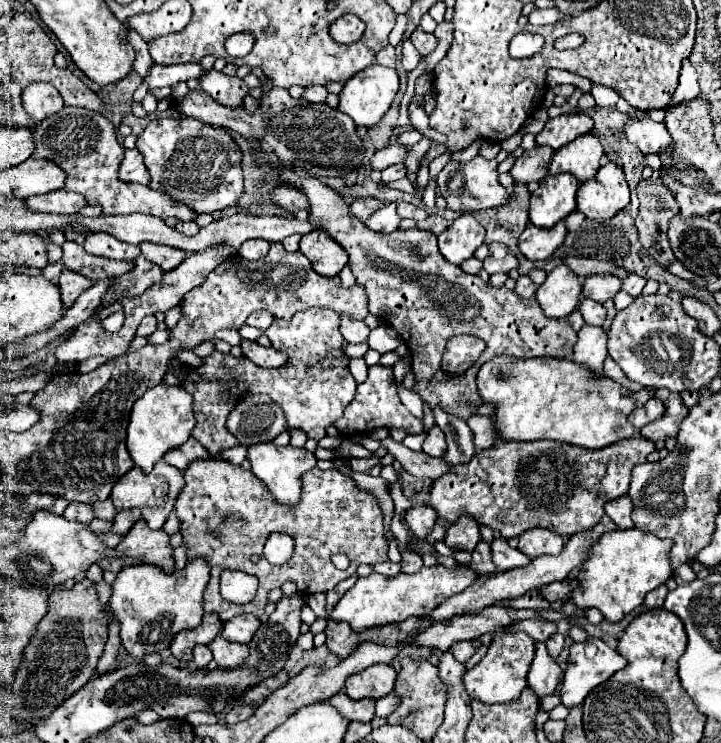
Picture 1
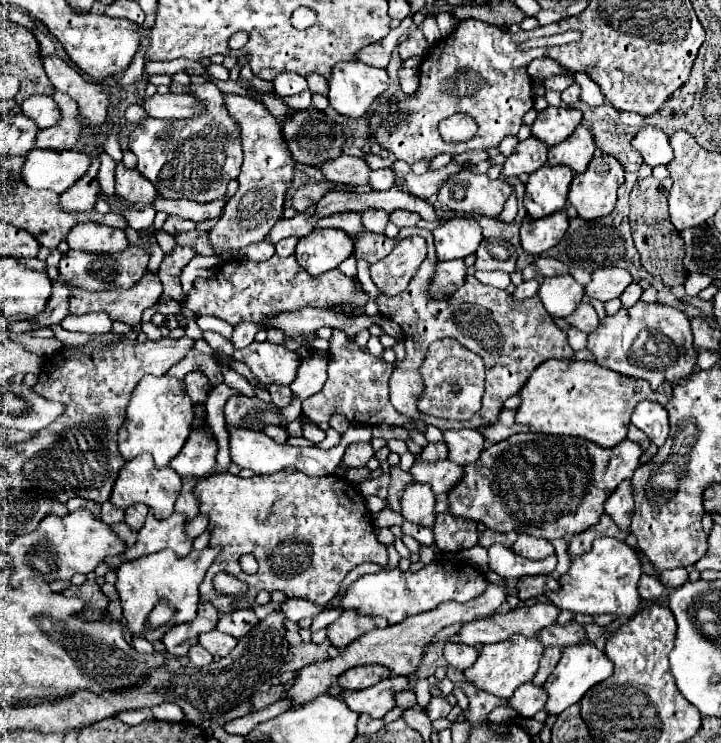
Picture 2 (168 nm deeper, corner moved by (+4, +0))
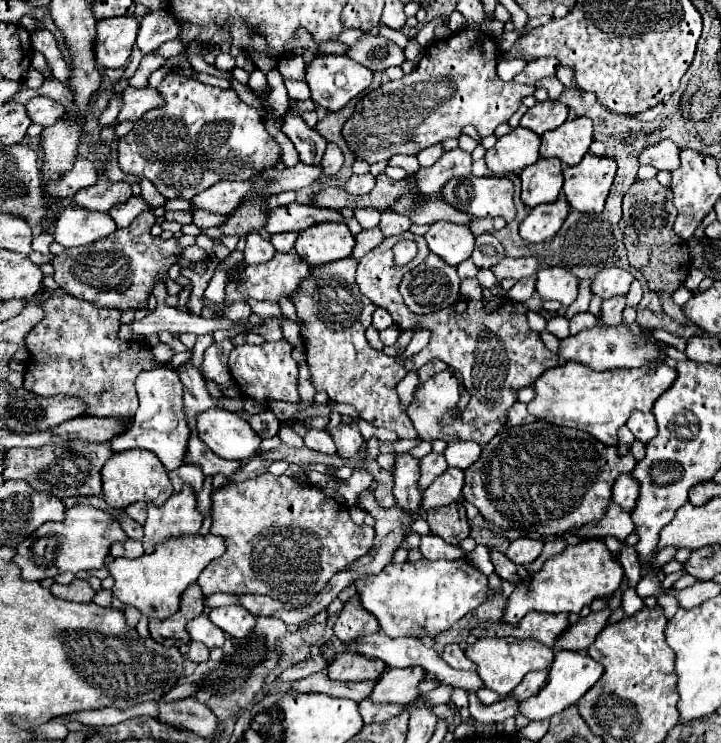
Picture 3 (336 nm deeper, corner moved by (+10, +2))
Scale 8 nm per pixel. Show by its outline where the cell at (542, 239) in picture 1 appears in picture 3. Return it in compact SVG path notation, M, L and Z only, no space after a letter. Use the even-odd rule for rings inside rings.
M558 198L550 204L540 204L532 208L532 212L526 216L526 220L520 224L520 236L526 242L544 242L550 240L556 230L560 230L562 222L568 216L568 202L564 198Z

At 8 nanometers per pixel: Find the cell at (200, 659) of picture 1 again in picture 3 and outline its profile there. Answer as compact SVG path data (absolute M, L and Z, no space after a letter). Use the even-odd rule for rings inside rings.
M190 642L188 646L188 658L196 664L200 662L208 662L208 656L210 656L210 650L204 646L204 644L198 644L198 642Z

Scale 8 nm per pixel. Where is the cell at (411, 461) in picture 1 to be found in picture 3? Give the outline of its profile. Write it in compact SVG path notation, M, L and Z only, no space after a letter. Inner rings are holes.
M448 468L440 478L436 478L424 492L424 508L432 510L436 506L446 506L458 502L464 486L464 472L458 468Z

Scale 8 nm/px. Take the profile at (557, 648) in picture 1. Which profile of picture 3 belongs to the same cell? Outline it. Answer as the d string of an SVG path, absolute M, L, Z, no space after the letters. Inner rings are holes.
M540 670L540 672L530 672L524 676L524 682L520 682L520 686L516 686L516 690L512 692L512 698L516 700L526 700L530 698L532 694L536 694L542 684L546 682L546 676L548 676L548 670Z

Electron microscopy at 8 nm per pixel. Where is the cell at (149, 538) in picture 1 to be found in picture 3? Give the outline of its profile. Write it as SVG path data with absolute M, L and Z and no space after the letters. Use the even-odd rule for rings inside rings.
M184 484L178 494L172 494L164 506L148 506L148 520L144 524L144 552L152 552L158 542L166 538L180 538L198 534L204 516L196 510L196 494L192 486Z

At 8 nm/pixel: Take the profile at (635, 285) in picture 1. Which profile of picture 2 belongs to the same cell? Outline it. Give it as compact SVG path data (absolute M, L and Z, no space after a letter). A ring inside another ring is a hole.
M632 282L632 284L622 292L622 296L620 296L622 306L624 306L624 308L634 306L634 304L640 300L640 296L642 296L642 286L640 286L638 282Z

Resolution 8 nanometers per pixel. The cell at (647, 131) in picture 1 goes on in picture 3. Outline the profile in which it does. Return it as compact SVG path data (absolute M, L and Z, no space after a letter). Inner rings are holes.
M670 140L658 142L654 146L648 146L640 154L640 164L650 164L658 170L672 172L676 170L676 166L680 166L680 148Z

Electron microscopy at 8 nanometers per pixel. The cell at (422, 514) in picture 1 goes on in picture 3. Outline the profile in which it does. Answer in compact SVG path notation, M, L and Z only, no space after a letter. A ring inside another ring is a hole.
M398 454L394 464L394 496L408 512L416 512L420 506L418 478L420 478L420 460L410 454Z

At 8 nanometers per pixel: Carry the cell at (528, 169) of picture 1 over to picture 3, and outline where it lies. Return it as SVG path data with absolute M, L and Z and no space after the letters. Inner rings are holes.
M516 126L510 134L498 138L496 146L486 152L484 160L494 176L504 176L508 172L520 174L526 166L540 158L538 148L540 136L532 130Z

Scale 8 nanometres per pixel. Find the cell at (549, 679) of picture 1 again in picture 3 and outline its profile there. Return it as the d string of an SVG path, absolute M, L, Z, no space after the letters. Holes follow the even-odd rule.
M470 694L470 714L474 720L484 722L484 724L498 724L504 722L510 716L518 714L518 702L514 698L506 698L506 700L498 700L490 706L482 706L482 702L478 700L476 694Z

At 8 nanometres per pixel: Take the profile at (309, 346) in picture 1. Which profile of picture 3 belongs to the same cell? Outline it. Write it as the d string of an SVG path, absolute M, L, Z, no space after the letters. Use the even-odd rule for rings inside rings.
M306 430L302 438L304 438L304 444L306 444L310 450L336 456L336 446L334 446L332 438L326 436L324 432L308 432L308 430Z

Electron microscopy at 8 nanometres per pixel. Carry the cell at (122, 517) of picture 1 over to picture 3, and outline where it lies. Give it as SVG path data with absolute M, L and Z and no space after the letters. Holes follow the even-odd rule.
M136 502L136 504L128 506L128 508L124 508L124 512L130 518L134 518L138 524L144 524L146 522L146 504L144 502Z

